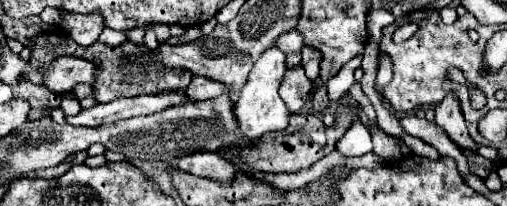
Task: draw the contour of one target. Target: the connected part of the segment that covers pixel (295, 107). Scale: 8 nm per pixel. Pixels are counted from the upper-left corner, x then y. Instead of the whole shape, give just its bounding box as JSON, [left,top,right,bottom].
[279,66,315,112]

